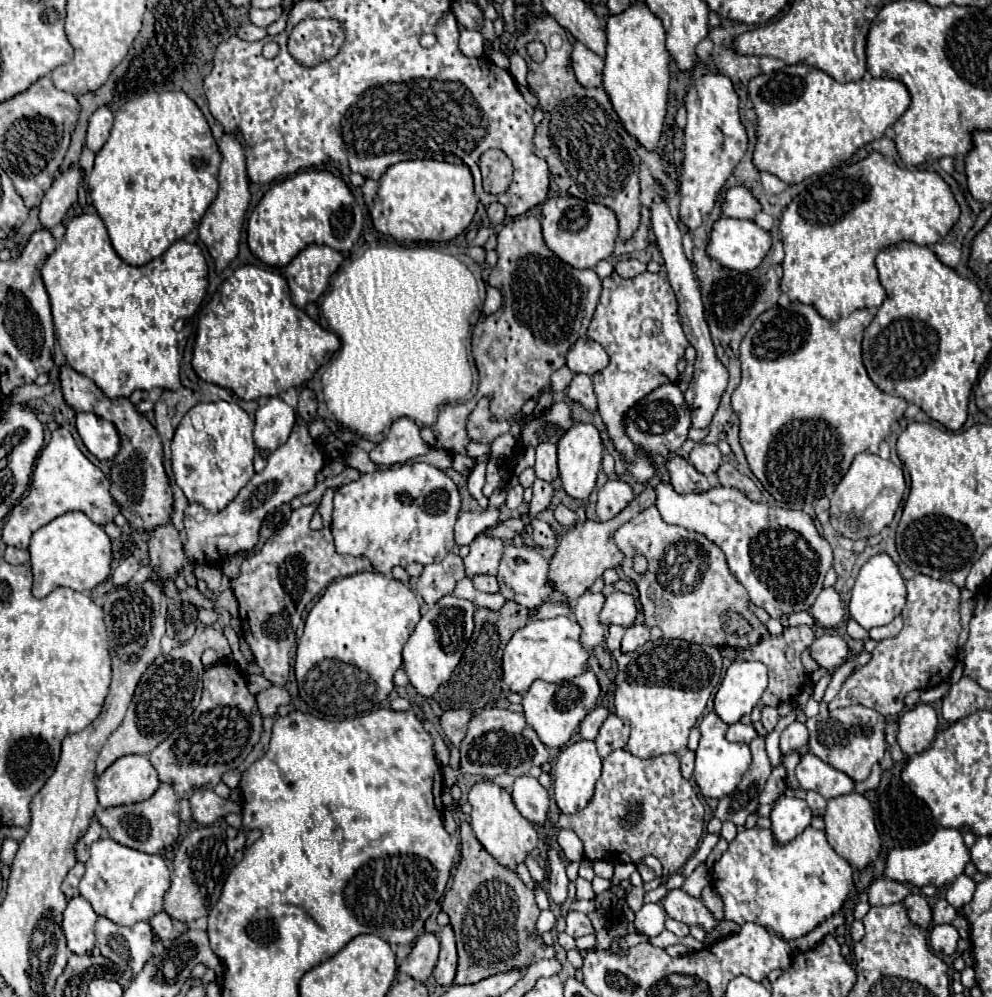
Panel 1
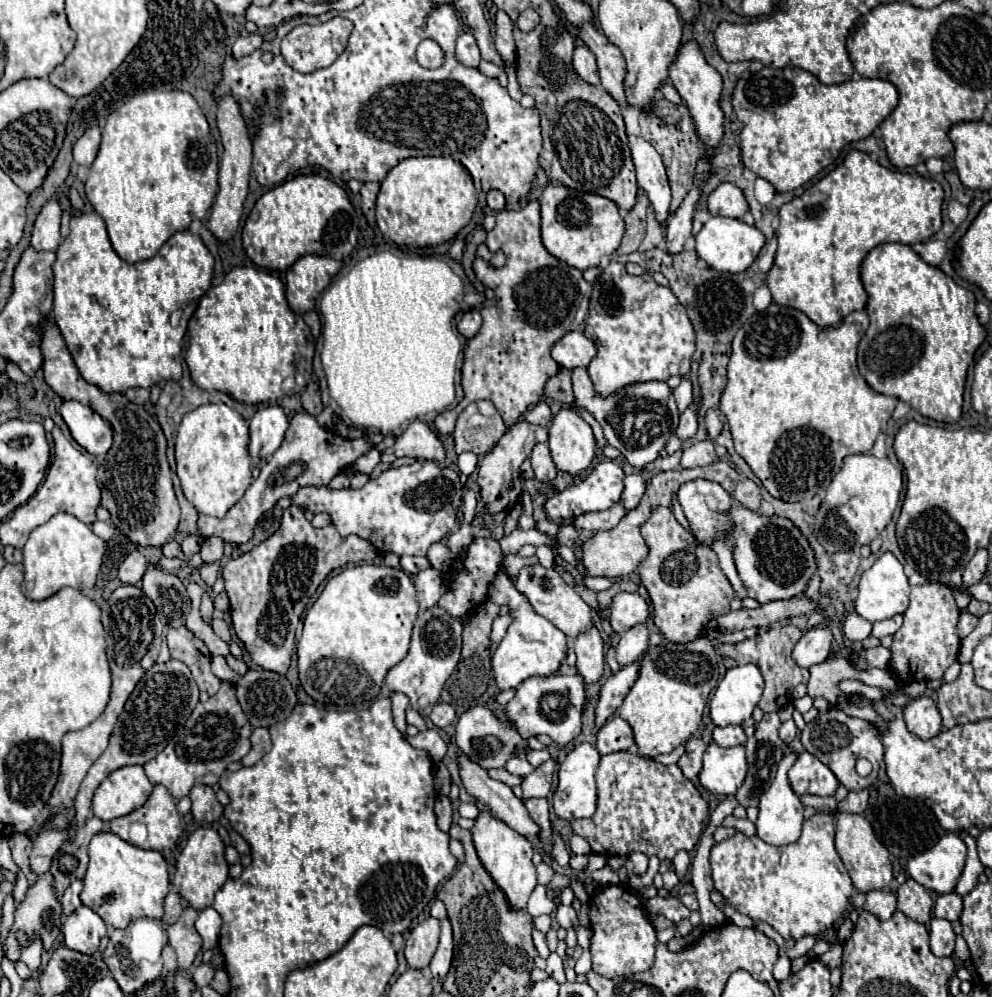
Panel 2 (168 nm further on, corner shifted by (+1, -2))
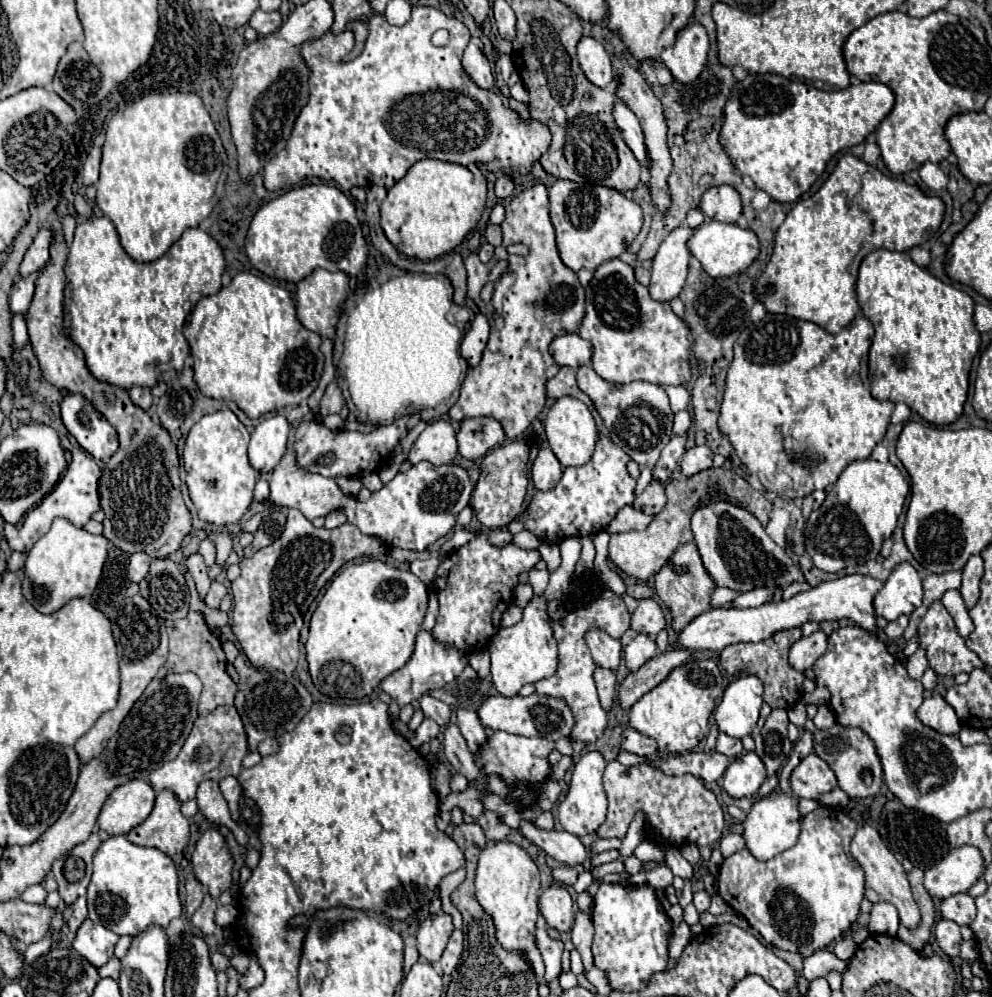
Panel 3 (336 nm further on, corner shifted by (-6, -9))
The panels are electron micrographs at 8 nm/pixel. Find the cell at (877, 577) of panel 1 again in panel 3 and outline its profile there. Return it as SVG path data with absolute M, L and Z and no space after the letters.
M908 562L898 564L890 572L882 590L874 598L876 616L882 616L888 622L896 620L902 614L910 616L914 608L918 608L920 604L922 604L922 582L914 566L910 566Z

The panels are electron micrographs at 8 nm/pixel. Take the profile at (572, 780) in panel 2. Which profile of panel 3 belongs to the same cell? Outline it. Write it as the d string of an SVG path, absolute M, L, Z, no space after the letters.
M586 752L578 764L574 766L572 772L572 780L568 786L568 794L566 798L560 802L558 806L558 820L564 826L566 832L574 834L574 836L586 836L586 834L594 834L596 828L606 820L606 792L602 788L602 772L606 768L606 760L600 752Z

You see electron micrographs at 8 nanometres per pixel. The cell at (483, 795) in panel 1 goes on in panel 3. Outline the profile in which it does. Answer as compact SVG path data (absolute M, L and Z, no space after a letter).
M510 840L488 842L478 858L476 898L480 906L492 916L496 924L496 938L500 940L500 944L504 944L504 948L508 950L524 950L524 958L532 964L536 978L542 980L545 966L534 942L534 922L540 912L540 872L528 852Z

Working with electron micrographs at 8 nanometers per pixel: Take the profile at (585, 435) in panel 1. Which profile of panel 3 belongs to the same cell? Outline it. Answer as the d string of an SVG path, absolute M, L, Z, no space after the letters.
M564 396L560 400L554 402L554 406L550 408L546 420L544 420L544 428L546 428L546 438L548 444L552 448L552 452L556 454L556 458L560 460L560 464L564 468L568 466L584 466L592 454L594 454L594 444L598 440L598 430L594 424L594 418L590 414L590 410L586 408L584 402Z

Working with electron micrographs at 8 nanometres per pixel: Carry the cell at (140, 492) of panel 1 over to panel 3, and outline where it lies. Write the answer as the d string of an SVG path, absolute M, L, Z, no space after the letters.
M58 220L52 224L56 236L50 248L50 264L44 266L42 276L36 280L36 294L26 314L28 334L32 350L40 362L44 380L60 390L82 394L118 432L120 448L108 460L100 476L100 506L106 514L104 536L124 552L144 552L152 558L168 558L176 550L184 536L192 530L190 512L180 492L178 452L170 434L154 424L152 418L138 408L124 388L98 382L84 364L82 350L68 338L62 324L62 292L64 292L64 262L68 248L64 244L62 226Z

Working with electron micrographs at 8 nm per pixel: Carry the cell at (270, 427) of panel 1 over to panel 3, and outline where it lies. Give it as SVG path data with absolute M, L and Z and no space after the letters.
M284 416L264 418L256 430L252 432L252 440L248 446L248 458L254 470L260 474L272 472L282 460L288 444L290 424Z

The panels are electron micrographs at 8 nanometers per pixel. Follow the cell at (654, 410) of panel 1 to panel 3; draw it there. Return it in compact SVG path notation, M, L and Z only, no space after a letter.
M590 364L578 368L578 386L584 394L590 396L594 402L598 414L604 420L604 426L608 428L608 434L616 446L620 446L638 466L640 466L640 478L636 484L636 494L640 494L652 480L652 470L656 466L656 460L660 458L662 448L672 438L672 424L674 424L674 412L670 410L668 394L662 386L650 384L650 382L630 382L630 384L608 384L600 380L600 376L594 372Z

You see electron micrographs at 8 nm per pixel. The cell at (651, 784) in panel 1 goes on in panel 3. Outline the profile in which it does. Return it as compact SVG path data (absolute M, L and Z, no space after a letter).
M612 760L612 762L608 762L608 766L604 770L604 790L608 794L608 816L606 816L606 822L596 830L598 838L624 840L626 832L628 832L628 824L636 818L638 812L644 814L646 836L650 838L652 844L656 844L660 848L672 848L674 844L676 844L676 848L680 848L684 844L696 844L698 848L702 848L702 846L714 846L722 838L722 830L724 830L722 806L718 804L716 796L704 788L702 780L696 780L696 776L692 776L692 774L668 776L662 770L652 768L648 764L638 764L638 766L626 768L618 760Z

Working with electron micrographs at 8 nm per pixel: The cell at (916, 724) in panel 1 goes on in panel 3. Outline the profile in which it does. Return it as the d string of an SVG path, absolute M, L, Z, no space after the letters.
M936 692L918 708L918 720L940 734L958 734L962 730L962 724L956 718L952 706L948 706L946 700Z

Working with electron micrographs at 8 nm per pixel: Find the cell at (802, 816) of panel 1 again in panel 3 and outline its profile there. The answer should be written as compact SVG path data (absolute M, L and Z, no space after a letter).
M776 788L770 796L758 800L748 812L748 818L744 820L746 848L754 854L754 858L770 860L780 852L792 848L798 842L800 830L802 830L802 816L798 812L798 798L792 792L782 792L780 788Z

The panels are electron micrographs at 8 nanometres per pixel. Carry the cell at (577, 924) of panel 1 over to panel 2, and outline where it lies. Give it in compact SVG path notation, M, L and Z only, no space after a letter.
M557 905L557 911L555 911L555 921L563 927L563 929L569 929L569 927L579 927L579 921L577 921L577 913L572 906Z

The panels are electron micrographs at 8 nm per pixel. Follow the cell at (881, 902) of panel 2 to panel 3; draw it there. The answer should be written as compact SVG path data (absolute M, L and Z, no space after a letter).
M876 902L870 912L870 932L872 934L888 934L896 936L896 930L900 926L898 910L890 902Z

